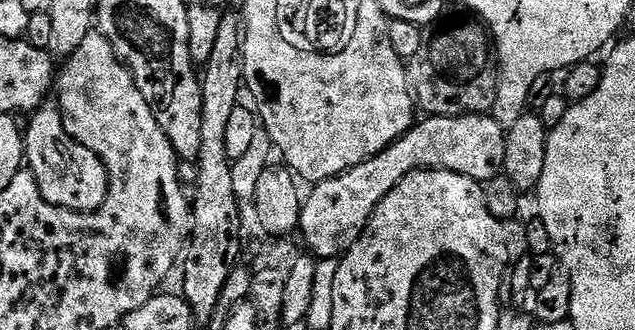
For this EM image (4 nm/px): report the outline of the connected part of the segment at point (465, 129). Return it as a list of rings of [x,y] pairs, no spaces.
[[[476,114],[473,116],[427,116],[412,124],[400,140],[395,140],[381,154],[372,160],[350,168],[339,176],[328,180],[318,181],[311,192],[311,197],[306,197],[303,212],[299,216],[299,228],[303,232],[303,240],[312,248],[310,251],[319,258],[339,258],[348,248],[357,242],[360,232],[371,221],[371,216],[377,206],[410,172],[424,170],[442,170],[456,172],[480,182],[492,180],[504,171],[503,163],[506,156],[507,132],[505,128],[494,120],[491,114]]]

